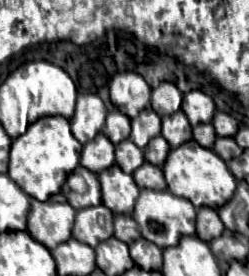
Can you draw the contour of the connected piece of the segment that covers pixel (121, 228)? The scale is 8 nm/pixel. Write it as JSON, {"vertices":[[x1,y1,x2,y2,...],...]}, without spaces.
{"vertices":[[117,214,115,220,113,220,113,224,115,224,115,234,113,236,119,238,119,240,123,240,125,244,131,244,137,238,141,238,139,230,137,230,137,224,135,224,135,220,131,216]]}

